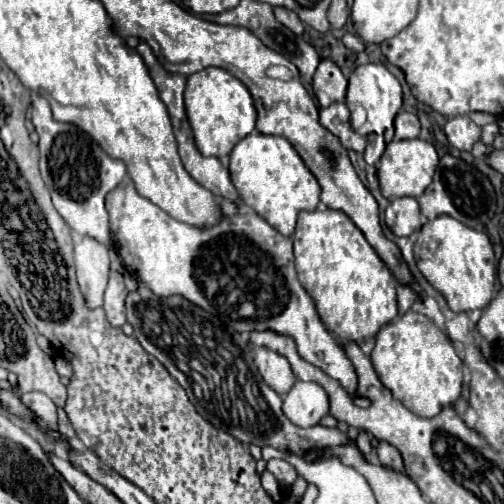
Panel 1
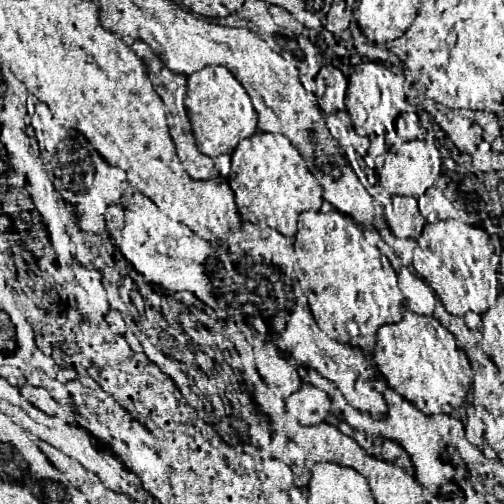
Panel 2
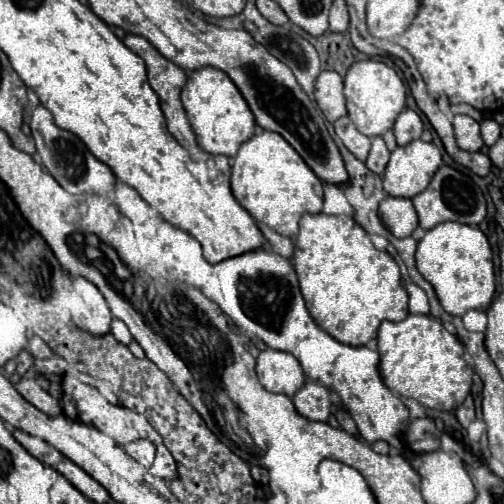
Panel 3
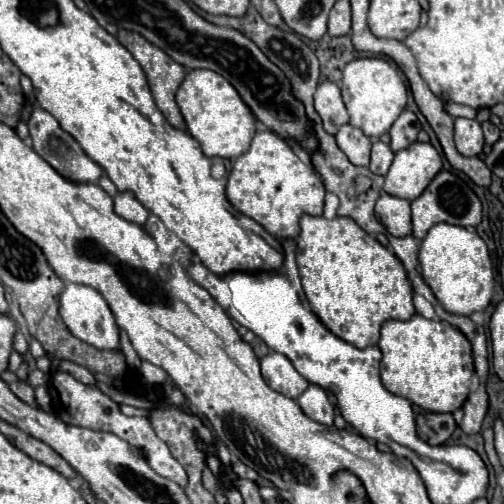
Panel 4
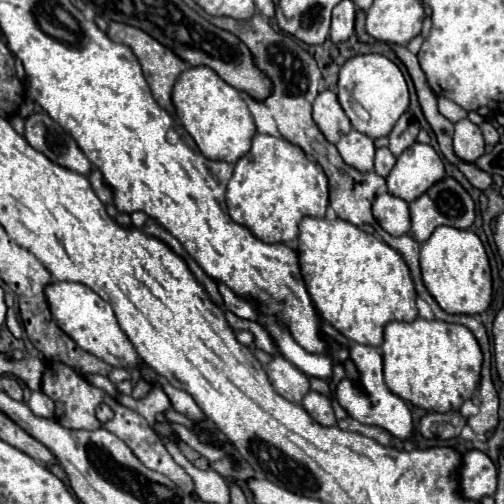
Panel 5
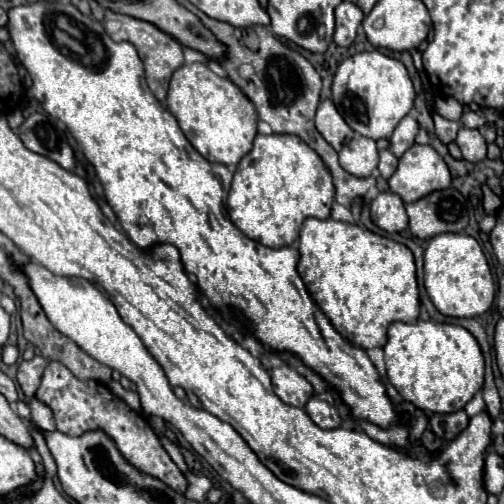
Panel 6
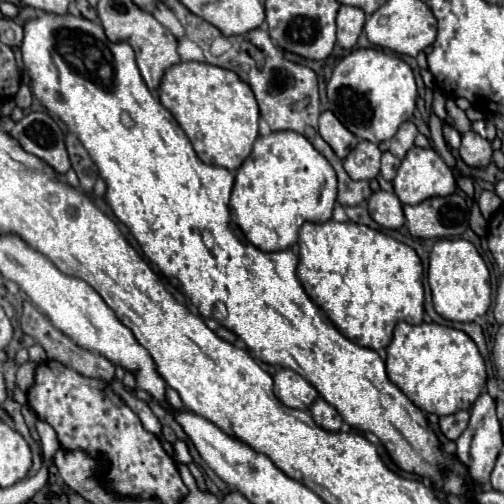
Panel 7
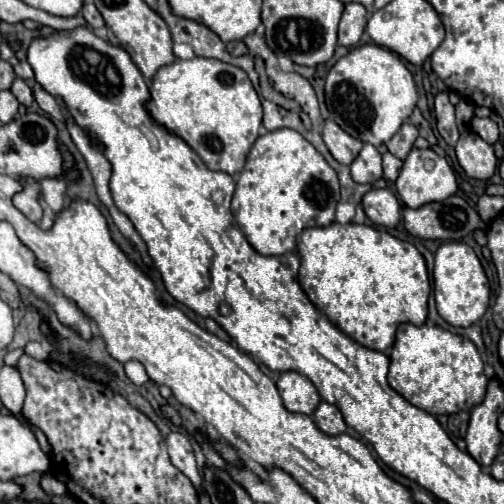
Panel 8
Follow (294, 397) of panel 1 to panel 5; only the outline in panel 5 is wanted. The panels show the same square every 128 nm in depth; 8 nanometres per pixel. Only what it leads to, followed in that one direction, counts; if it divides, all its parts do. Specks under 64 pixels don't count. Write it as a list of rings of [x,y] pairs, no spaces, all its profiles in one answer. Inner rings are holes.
[[[308,392],[302,400],[302,406],[312,416],[312,420],[316,420],[320,426],[334,426],[336,424],[336,416],[334,416],[328,396],[322,396],[318,392]]]

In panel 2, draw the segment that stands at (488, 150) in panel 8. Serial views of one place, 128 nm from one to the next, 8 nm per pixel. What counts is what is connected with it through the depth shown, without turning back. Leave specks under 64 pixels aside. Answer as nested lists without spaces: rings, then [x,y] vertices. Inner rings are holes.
[[[456,116],[448,124],[448,136],[462,154],[472,154],[482,142],[482,128],[470,118]]]

